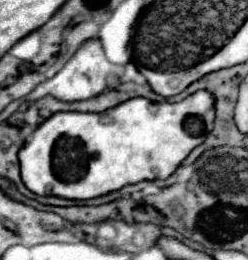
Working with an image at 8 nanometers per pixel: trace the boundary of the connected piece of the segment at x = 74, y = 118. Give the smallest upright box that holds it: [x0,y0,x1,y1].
[19,90,215,200]

